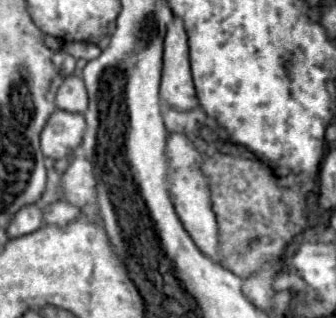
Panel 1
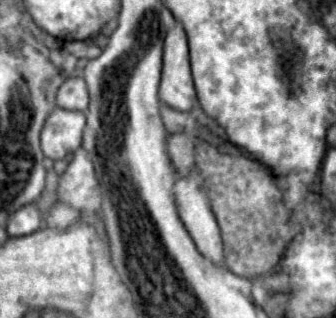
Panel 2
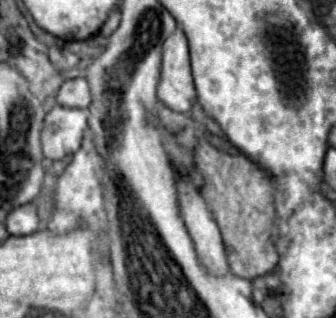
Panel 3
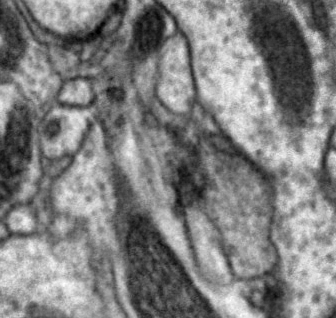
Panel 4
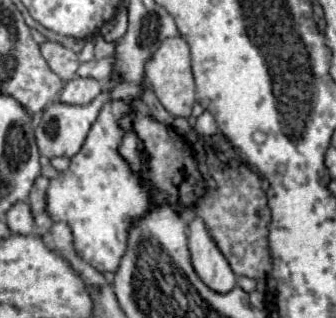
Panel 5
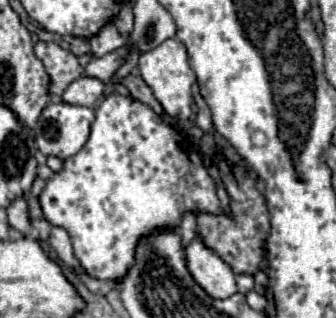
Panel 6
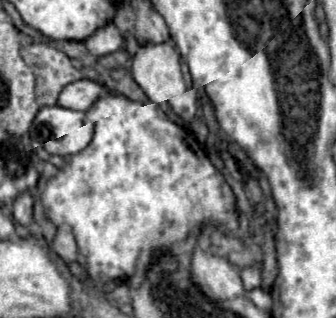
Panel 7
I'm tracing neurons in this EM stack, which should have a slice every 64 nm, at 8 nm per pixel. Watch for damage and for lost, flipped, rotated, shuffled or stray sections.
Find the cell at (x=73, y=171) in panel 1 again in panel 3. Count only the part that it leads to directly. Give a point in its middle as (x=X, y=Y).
(x=80, y=190)

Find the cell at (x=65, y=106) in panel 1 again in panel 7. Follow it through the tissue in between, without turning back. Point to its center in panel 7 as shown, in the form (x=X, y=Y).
(x=79, y=97)

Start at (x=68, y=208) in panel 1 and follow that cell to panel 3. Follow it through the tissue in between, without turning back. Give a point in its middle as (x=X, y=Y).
(x=62, y=222)

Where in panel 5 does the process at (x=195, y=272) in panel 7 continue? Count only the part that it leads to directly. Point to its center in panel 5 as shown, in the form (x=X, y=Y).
(x=209, y=265)

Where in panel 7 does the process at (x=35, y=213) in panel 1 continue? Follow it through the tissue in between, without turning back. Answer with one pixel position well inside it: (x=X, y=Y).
(x=23, y=206)

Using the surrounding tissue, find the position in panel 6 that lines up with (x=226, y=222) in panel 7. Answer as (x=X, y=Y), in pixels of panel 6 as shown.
(x=220, y=225)

